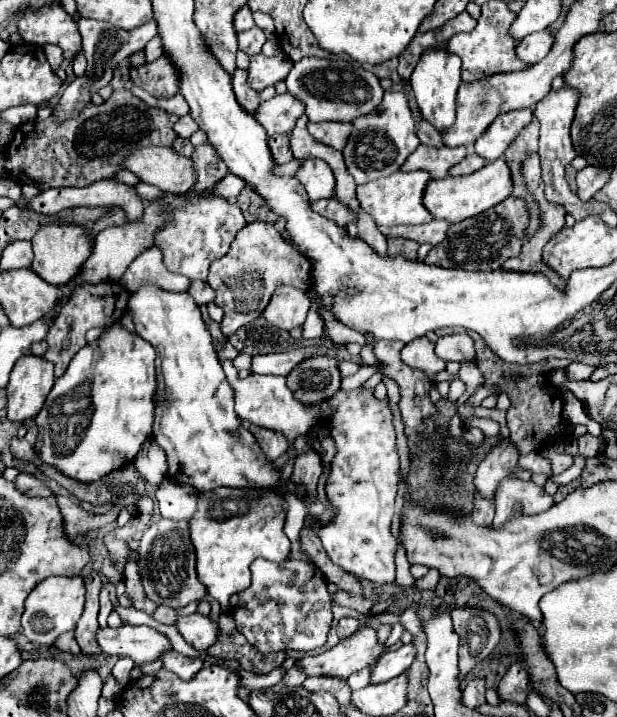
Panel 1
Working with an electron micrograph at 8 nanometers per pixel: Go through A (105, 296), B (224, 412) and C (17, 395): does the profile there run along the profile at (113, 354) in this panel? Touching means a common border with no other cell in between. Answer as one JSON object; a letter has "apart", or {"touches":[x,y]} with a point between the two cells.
{"A":{"touches":[69,362]},"B":{"touches":[156,376]},"C":{"touches":[45,399]}}

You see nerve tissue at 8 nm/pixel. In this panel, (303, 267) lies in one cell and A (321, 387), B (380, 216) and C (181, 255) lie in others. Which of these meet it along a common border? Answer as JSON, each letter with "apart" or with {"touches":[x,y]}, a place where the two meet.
{"A":"apart","B":"apart","C":{"touches":[224,254]}}

